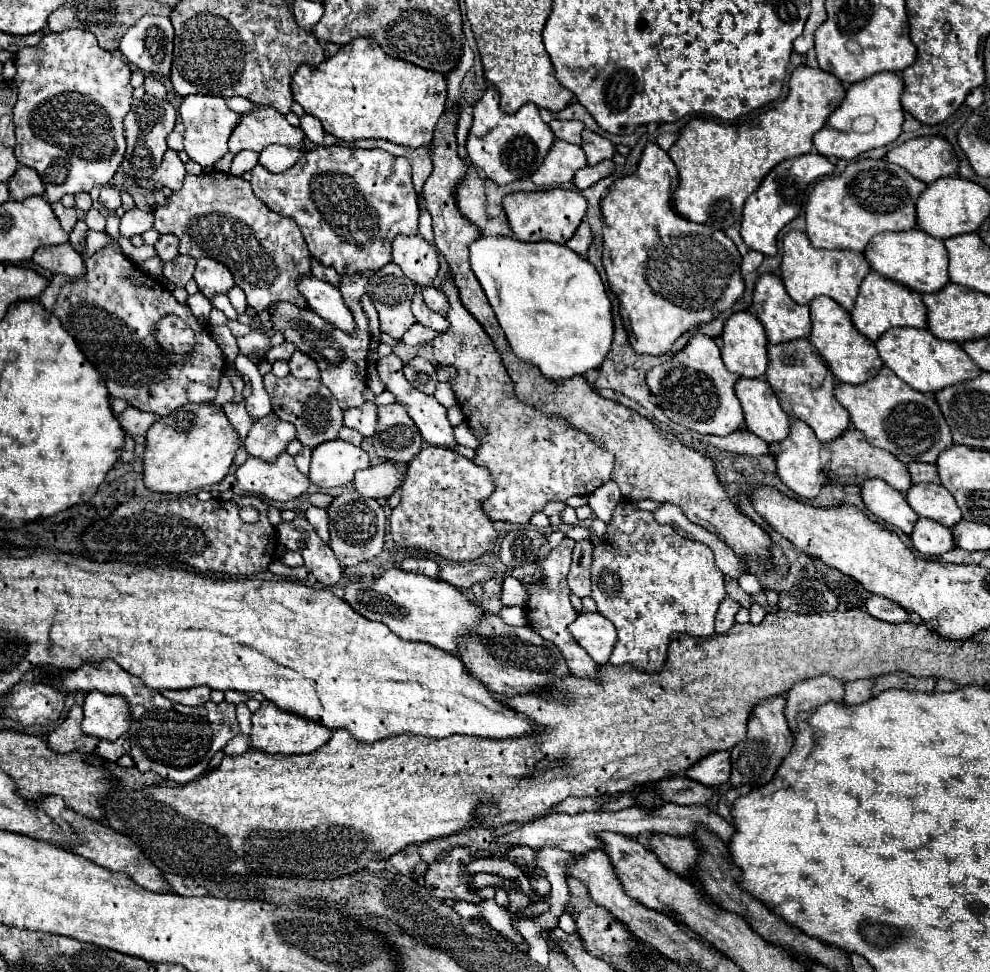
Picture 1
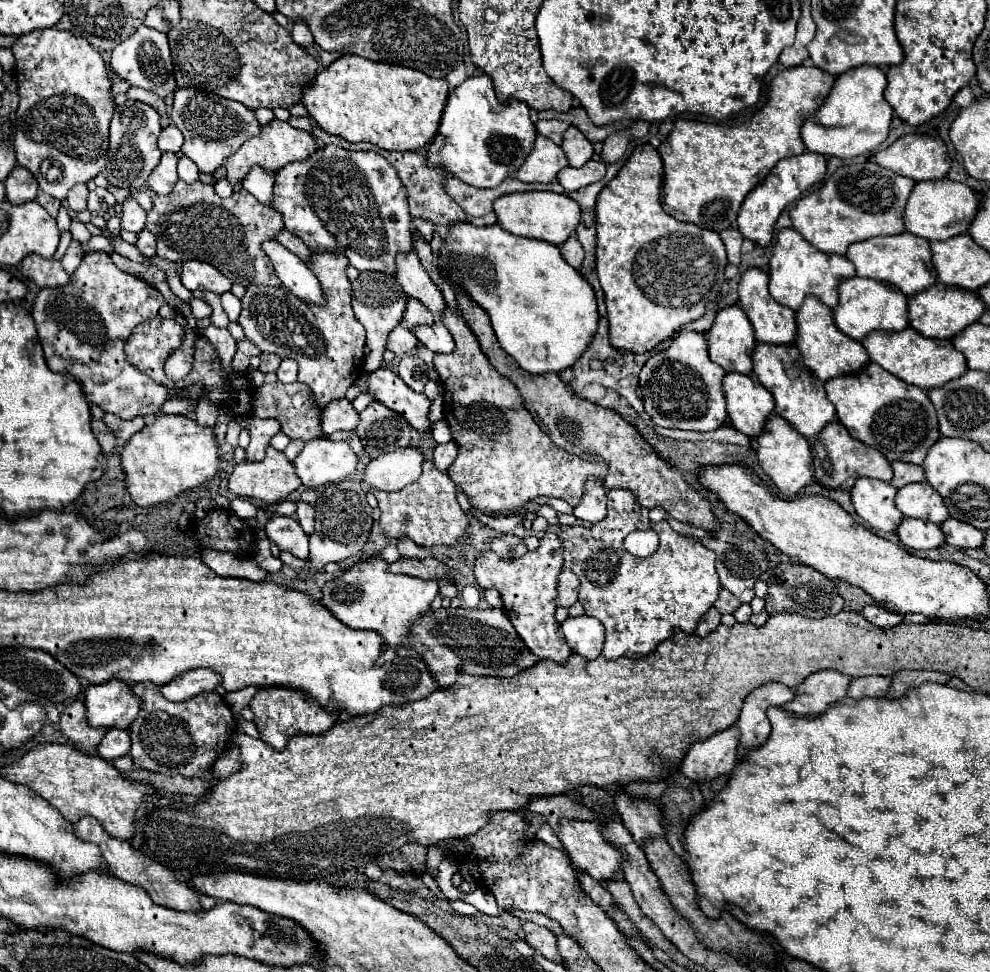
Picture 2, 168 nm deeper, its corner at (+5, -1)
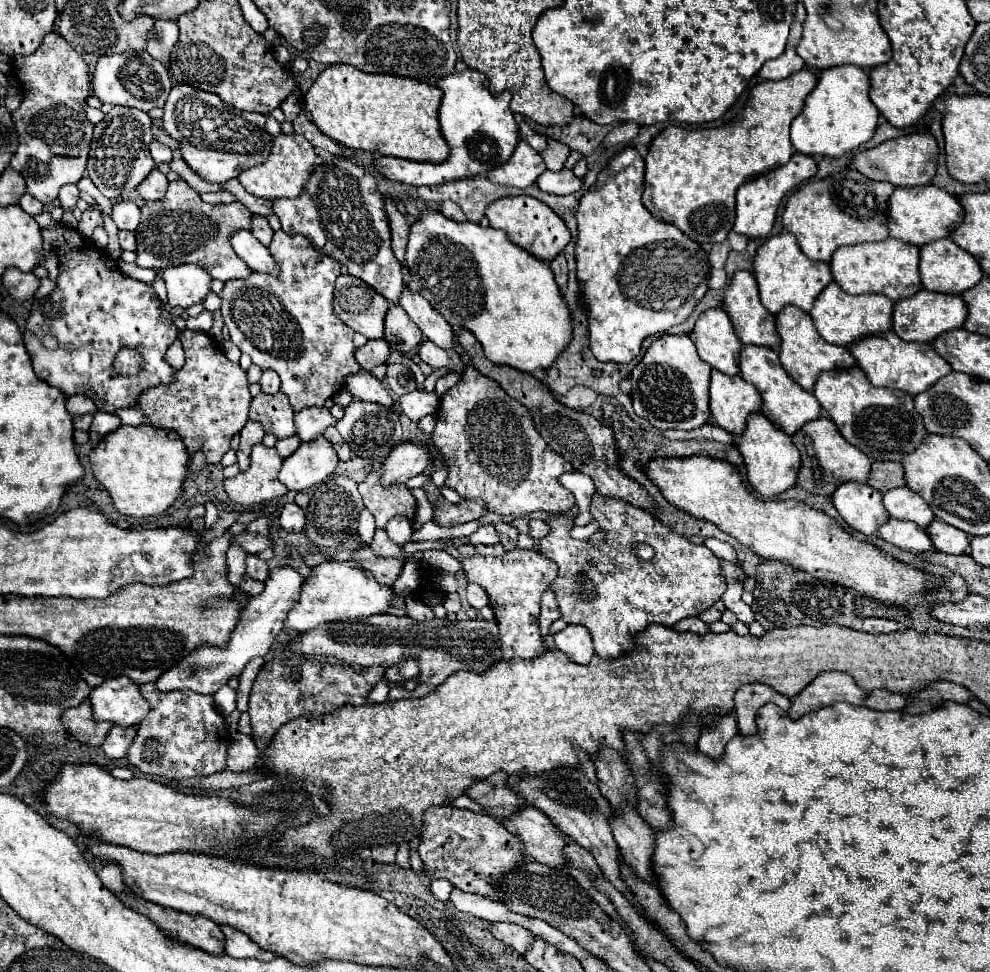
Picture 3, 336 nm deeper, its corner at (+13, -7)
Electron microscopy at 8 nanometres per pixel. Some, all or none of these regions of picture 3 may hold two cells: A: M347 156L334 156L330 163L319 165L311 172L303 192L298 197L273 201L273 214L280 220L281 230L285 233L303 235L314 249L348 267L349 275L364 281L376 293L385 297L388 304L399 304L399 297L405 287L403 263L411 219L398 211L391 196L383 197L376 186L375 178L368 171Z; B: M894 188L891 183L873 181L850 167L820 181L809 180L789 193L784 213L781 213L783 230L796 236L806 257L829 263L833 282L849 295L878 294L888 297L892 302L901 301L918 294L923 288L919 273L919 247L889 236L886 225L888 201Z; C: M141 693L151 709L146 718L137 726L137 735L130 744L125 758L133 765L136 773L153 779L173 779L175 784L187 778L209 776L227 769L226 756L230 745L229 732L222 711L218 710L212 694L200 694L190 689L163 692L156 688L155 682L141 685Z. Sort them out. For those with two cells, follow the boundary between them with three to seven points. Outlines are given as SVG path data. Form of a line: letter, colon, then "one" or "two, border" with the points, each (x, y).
A: two, border (383, 197), (383, 205), (390, 232), (390, 247), (393, 254), (402, 264)
B: two, border (889, 236), (883, 240), (840, 246), (831, 255), (829, 262)
C: one

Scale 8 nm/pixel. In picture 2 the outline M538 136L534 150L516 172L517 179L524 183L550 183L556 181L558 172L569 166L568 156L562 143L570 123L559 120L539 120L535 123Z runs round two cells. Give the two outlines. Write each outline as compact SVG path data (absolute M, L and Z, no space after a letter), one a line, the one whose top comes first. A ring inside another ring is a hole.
M539 120L535 123L535 127L539 135L548 137L557 145L562 146L564 133L570 128L570 123L565 123L559 120Z
M539 135L534 150L530 152L522 167L516 172L517 179L524 183L550 183L556 181L558 172L569 166L568 156L562 146L548 137Z

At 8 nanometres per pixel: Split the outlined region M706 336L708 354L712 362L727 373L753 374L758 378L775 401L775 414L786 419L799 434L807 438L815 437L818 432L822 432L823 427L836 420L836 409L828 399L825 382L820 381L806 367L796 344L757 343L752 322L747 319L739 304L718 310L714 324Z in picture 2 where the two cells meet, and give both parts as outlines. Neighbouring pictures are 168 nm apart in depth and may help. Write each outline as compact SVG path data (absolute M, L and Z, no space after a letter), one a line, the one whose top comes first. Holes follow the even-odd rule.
M739 304L718 310L706 336L708 354L713 363L727 373L753 374L752 352L756 338L752 322Z
M757 343L752 352L753 375L763 385L775 401L775 414L786 419L794 430L810 438L822 432L822 428L835 421L836 409L830 403L825 391L825 382L814 376L803 363L801 351L796 344L774 345Z

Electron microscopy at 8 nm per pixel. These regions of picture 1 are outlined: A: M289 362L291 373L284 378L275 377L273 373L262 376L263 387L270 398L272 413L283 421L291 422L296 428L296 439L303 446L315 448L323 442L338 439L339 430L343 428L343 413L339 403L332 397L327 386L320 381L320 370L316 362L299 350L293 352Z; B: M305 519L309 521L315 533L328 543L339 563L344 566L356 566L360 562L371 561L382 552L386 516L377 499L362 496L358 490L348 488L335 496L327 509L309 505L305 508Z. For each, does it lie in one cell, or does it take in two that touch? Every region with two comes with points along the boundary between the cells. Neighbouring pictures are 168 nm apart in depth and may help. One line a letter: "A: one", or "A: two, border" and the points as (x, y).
A: two, border (290, 374), (300, 378), (319, 379)
B: two, border (326, 509), (328, 526), (328, 542)

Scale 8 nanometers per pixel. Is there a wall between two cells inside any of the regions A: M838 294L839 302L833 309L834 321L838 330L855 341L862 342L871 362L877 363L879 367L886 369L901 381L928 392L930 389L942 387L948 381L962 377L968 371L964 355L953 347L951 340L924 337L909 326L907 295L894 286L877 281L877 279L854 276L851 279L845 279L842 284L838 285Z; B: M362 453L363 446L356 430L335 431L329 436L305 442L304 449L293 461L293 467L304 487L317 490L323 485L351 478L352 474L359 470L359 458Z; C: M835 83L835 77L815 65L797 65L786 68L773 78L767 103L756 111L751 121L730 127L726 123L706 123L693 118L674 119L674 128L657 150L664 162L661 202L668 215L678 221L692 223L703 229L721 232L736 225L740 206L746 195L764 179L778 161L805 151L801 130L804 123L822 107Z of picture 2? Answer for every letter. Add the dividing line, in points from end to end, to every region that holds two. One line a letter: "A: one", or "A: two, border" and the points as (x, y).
A: two, border (908, 326), (901, 330), (876, 329), (868, 333), (860, 341)
B: two, border (326, 437), (332, 440), (343, 440), (359, 455)
C: one

